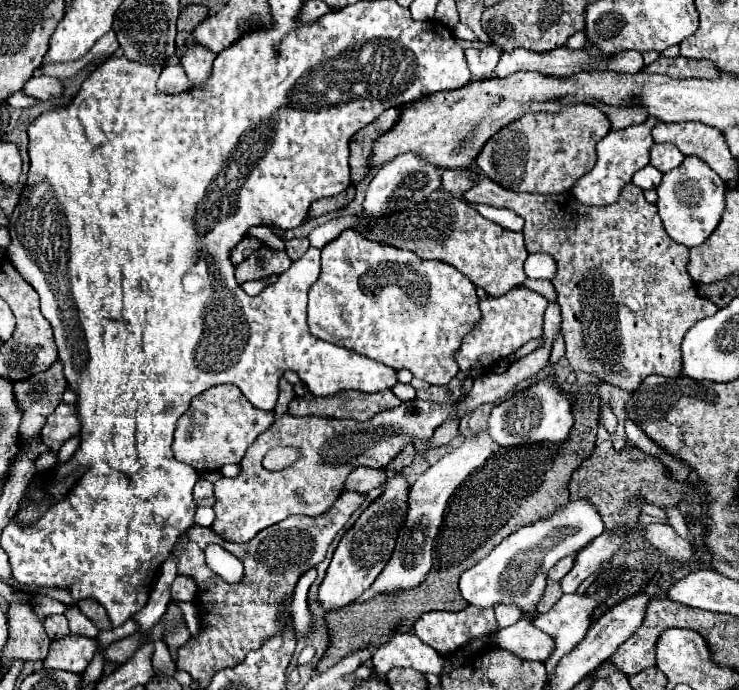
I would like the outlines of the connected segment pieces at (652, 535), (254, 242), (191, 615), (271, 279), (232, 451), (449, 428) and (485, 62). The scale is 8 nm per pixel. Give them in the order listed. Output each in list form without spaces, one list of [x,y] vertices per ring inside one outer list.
[[[650,522],[648,526],[644,526],[644,538],[656,546],[658,550],[662,550],[664,554],[668,554],[670,558],[688,564],[690,560],[694,560],[694,548],[690,546],[688,540],[680,538],[672,526],[662,524],[662,522]]]
[[[246,236],[234,250],[232,250],[232,262],[234,262],[234,266],[238,266],[240,262],[244,262],[254,250],[258,250],[262,246],[262,242],[258,240],[258,238],[252,238],[252,236]]]
[[[180,602],[179,605],[183,612],[188,629],[191,632],[191,638],[194,638],[194,636],[198,635],[200,630],[200,617],[196,604],[194,604],[194,602]]]
[[[272,275],[263,278],[262,280],[245,282],[241,287],[249,296],[256,296],[260,294],[268,284],[273,284],[277,279],[278,275]]]
[[[214,386],[194,398],[190,410],[178,420],[174,432],[174,456],[200,470],[220,470],[224,464],[240,464],[248,446],[268,430],[274,412],[252,406],[236,386]]]
[[[448,420],[448,422],[444,422],[434,432],[434,436],[428,440],[428,448],[440,448],[440,446],[452,444],[452,440],[458,436],[458,424],[460,424],[460,420]]]
[[[488,44],[482,50],[468,48],[468,50],[464,50],[464,54],[466,54],[468,70],[474,80],[490,78],[490,70],[494,70],[494,66],[498,64],[498,58],[500,58],[500,50],[494,44]]]

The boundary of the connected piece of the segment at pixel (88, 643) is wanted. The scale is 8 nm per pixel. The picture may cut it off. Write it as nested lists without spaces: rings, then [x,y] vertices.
[[[66,636],[58,642],[50,644],[50,652],[44,660],[44,668],[48,670],[66,670],[72,674],[82,674],[90,660],[98,652],[98,640],[86,636]]]

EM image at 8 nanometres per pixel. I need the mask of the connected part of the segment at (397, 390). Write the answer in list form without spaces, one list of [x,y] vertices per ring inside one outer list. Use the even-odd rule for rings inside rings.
[[[396,384],[396,386],[392,388],[392,392],[394,392],[402,402],[412,400],[412,398],[416,396],[416,392],[414,392],[414,388],[412,388],[410,384]]]

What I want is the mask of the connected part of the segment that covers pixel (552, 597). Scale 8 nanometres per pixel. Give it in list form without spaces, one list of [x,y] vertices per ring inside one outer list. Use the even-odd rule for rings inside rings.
[[[548,578],[548,586],[546,586],[546,592],[544,592],[544,598],[542,598],[542,602],[538,604],[538,612],[548,612],[558,600],[560,600],[560,596],[562,596],[562,590],[560,590],[560,582],[554,582],[554,580],[550,580]]]

